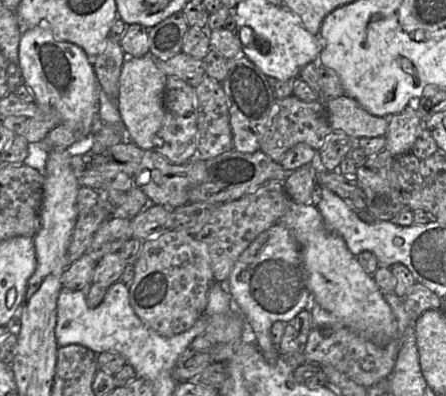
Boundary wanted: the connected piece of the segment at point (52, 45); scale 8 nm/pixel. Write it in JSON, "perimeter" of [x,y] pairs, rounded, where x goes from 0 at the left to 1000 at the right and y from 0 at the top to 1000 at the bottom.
{"perimeter":[[[74,68],[52,73],[40,136],[52,207],[76,242],[76,258],[94,278],[123,278],[141,308],[179,306],[184,313],[206,313],[211,293],[222,285],[222,207],[211,167],[184,121],[164,109],[126,101],[105,73]]]}

